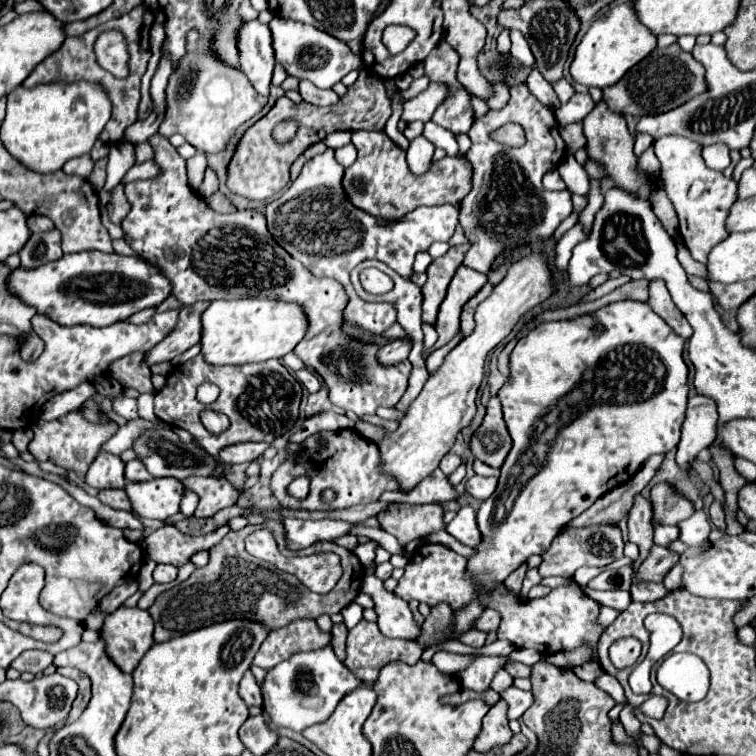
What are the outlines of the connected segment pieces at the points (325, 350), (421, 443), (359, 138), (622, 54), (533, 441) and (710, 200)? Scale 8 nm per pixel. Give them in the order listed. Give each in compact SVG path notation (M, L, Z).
M154 134L148 140L154 150L154 162L160 168L160 174L156 178L148 180L134 180L124 186L126 198L132 204L132 210L122 222L126 242L132 246L136 254L140 254L146 262L156 266L164 276L168 276L172 284L172 296L176 296L184 306L192 306L196 302L208 302L208 300L232 300L232 298L272 298L282 302L294 302L304 308L308 328L324 328L320 334L312 338L302 338L298 346L294 348L294 354L306 364L312 366L324 380L329 390L329 398L332 404L352 410L360 420L366 414L376 414L380 406L394 408L402 394L408 388L408 378L412 364L410 360L400 362L392 368L380 368L372 356L374 346L372 344L358 344L350 342L342 334L342 320L340 310L344 310L346 304L346 292L344 288L332 280L332 278L316 278L312 276L298 260L292 260L288 252L274 242L266 228L266 218L258 210L236 210L230 214L216 214L208 208L208 204L198 196L190 186L186 178L186 162L176 152L176 148L170 144L170 140L162 134Z
M530 254L528 258L512 264L500 284L494 286L492 294L480 302L474 314L476 328L470 336L462 338L456 348L452 348L442 366L430 374L422 392L410 404L406 416L400 420L396 432L388 434L384 444L378 444L384 456L384 468L394 472L396 480L404 490L412 490L422 478L432 474L444 454L454 446L456 434L470 424L476 414L476 392L484 378L484 360L492 348L496 348L516 326L520 316L546 300L552 294L550 272L542 254Z
M352 132L352 144L358 150L358 158L346 168L342 184L344 190L348 190L348 200L376 218L398 220L418 206L460 204L464 194L468 194L470 168L464 156L446 156L434 162L434 168L428 170L426 176L412 176L404 150L400 150L384 132Z
M632 4L614 6L598 16L592 22L588 32L584 34L580 46L576 48L576 56L570 64L570 74L576 82L592 88L608 88L616 84L634 64L646 58L656 48L656 36L648 32L638 20L632 10Z
M622 300L622 302L612 302L608 306L602 306L596 312L582 314L570 320L558 320L558 322L544 322L536 326L528 336L518 340L514 346L510 358L508 358L508 380L506 384L498 390L498 398L502 402L502 412L508 432L514 440L512 452L508 454L504 466L500 468L500 480L496 492L484 500L478 508L478 524L480 532L484 532L484 540L476 548L478 554L468 560L468 570L474 574L476 582L482 586L482 590L490 590L494 584L504 582L506 576L516 570L522 562L526 562L528 556L532 554L544 554L554 536L560 532L560 526L564 522L570 522L584 510L588 510L602 494L612 490L618 484L628 482L644 464L646 458L652 454L666 454L674 450L680 442L680 428L684 422L684 410L686 410L686 396L688 396L688 368L682 360L682 348L684 348L684 338L680 338L656 312L648 306L648 302L636 302L636 300Z
M662 136L654 140L654 152L660 160L664 190L672 200L680 220L680 234L690 248L692 258L706 264L710 250L720 244L724 236L728 236L724 218L728 216L728 208L738 198L738 182L708 168L702 158L702 146L698 142L686 140L684 136Z

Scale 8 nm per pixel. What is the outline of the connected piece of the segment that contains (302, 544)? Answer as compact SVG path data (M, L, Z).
M286 518L284 520L286 532L288 532L288 546L292 550L300 550L310 546L318 540L336 540L340 536L346 536L354 524L346 520L300 520L300 518Z

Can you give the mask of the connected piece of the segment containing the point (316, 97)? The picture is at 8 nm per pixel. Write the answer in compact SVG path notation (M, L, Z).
M302 80L300 82L300 94L304 98L304 102L310 102L314 106L332 106L340 100L340 96L334 92L334 90L322 90L322 88L316 88L312 82L308 80Z

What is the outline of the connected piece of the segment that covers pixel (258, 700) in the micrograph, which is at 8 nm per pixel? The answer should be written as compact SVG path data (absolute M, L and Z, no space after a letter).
M248 670L240 682L240 696L246 702L246 706L262 706L262 692L254 678L254 674Z

